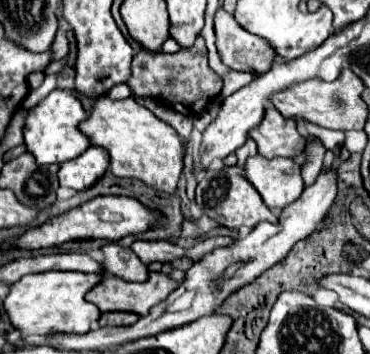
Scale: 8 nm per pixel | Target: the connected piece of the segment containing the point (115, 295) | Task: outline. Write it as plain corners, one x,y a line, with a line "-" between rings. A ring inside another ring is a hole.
151,270
145,282
127,282
127,280
121,280
121,278
105,276
105,278
101,280
101,284
97,284
93,290
87,292
85,298
87,298
89,302
97,304
97,308
101,308
101,312
115,312
115,310
117,310
117,312
135,312
135,314
139,314
139,316
145,316
145,312
149,312
155,304
163,302
165,296
167,296
169,292
173,292
183,280
185,280
185,278
175,280
175,278
171,278
171,276
169,276
167,272
163,272
163,270
157,270
157,272

